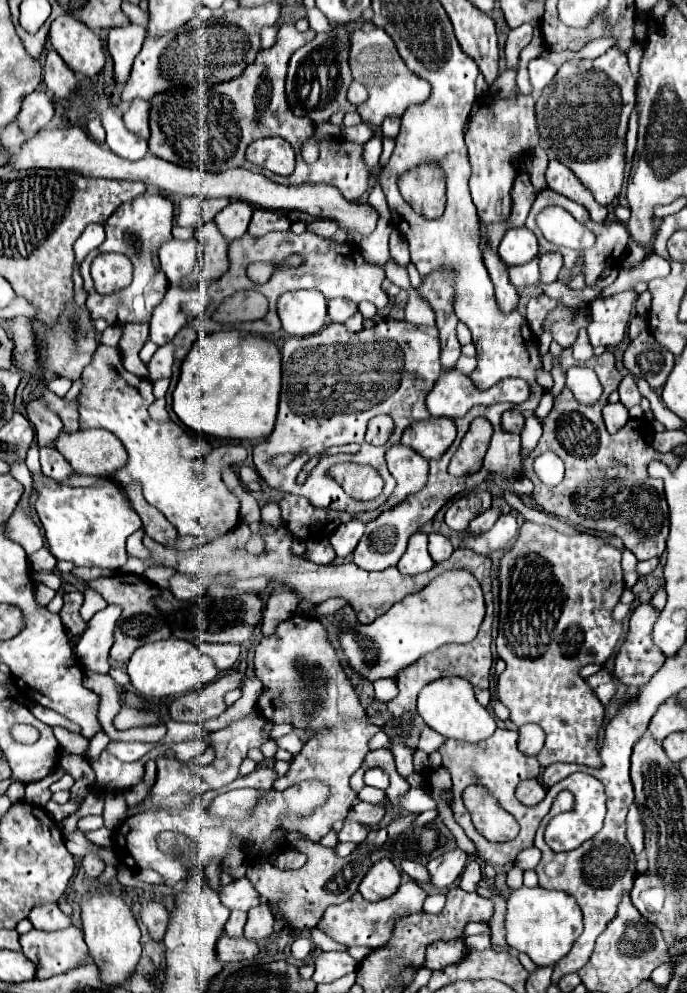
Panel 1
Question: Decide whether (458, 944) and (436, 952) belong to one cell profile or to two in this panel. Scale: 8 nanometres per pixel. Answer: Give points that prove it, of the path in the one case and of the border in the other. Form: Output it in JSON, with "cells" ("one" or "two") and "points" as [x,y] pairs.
{"cells":"one","points":[[449,952]]}

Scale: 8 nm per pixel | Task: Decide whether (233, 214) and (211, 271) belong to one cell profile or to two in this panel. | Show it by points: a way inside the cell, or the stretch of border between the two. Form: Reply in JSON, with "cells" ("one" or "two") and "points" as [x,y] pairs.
{"cells":"two","points":[[214,221],[217,225],[217,228],[219,229],[219,232],[223,234],[223,236],[228,240],[228,242]]}

